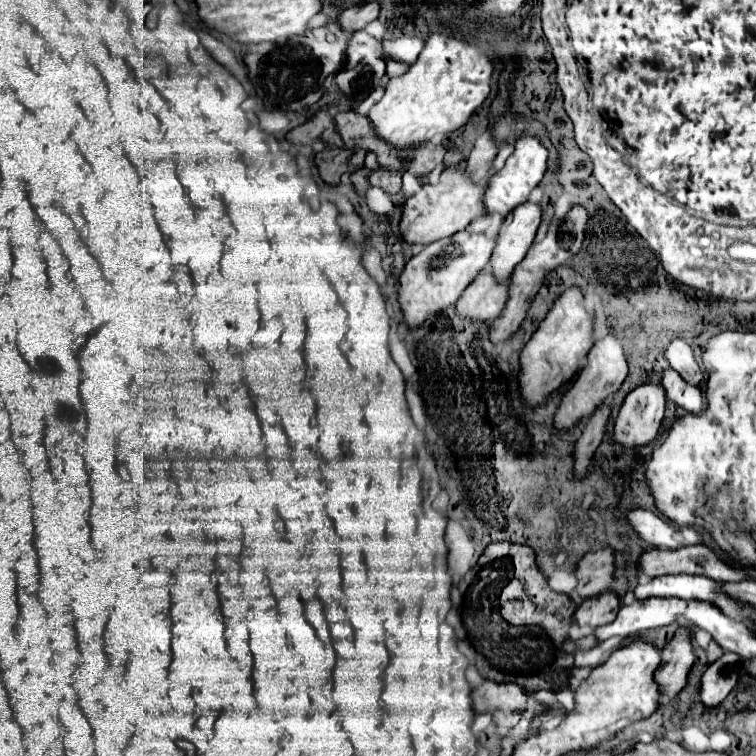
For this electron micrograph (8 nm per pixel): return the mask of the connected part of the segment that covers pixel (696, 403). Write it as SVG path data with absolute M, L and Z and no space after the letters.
M666 368L662 372L660 384L662 384L664 394L666 394L666 398L670 402L682 406L684 410L688 410L692 414L704 410L704 394L702 394L702 390L698 386L692 386L688 382L684 382L676 370Z

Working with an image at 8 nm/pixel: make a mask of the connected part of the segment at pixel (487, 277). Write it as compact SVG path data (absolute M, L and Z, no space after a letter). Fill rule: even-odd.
M484 270L478 278L462 292L462 298L456 302L456 312L468 322L476 320L494 320L502 314L502 308L508 298L508 284L500 284L494 276Z

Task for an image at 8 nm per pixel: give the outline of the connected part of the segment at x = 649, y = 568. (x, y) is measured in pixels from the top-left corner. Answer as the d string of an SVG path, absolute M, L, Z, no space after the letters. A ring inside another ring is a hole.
M702 544L686 546L682 550L644 550L636 568L638 576L644 574L648 578L666 574L696 574L716 582L740 582L748 578L740 568L724 564L724 560L720 560L710 548Z

